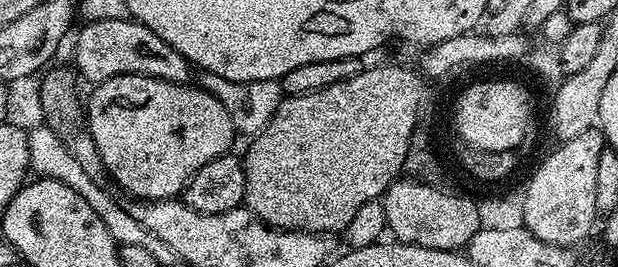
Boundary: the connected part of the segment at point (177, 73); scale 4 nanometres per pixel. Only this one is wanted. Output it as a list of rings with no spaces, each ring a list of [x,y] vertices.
[[[98,19],[84,24],[76,38],[76,66],[80,74],[91,84],[99,84],[123,74],[149,74],[152,78],[165,78],[168,82],[187,83],[193,77],[194,68],[176,50],[171,50],[150,28],[135,20]]]

